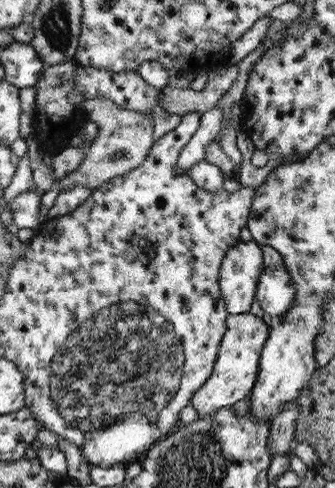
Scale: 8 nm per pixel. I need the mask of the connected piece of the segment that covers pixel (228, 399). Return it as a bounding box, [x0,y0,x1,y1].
[191,312,270,418]

